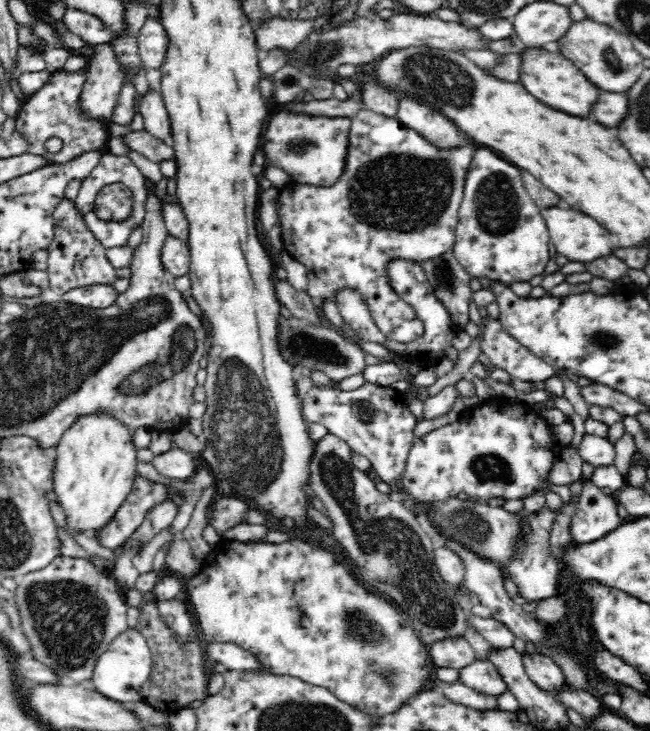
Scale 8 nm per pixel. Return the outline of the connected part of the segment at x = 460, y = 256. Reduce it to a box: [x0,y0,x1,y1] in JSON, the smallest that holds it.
[452,152,551,285]

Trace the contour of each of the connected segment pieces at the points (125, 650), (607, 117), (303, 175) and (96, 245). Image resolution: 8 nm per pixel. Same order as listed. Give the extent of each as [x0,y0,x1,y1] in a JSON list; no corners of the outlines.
[[92,629,152,704],[592,91,630,129],[262,110,351,187],[47,197,118,294]]

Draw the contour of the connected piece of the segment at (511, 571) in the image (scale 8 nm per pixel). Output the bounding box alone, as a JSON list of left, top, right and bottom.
[506,508,561,603]

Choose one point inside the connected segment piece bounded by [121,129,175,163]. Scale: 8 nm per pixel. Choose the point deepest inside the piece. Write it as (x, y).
(144, 143)

